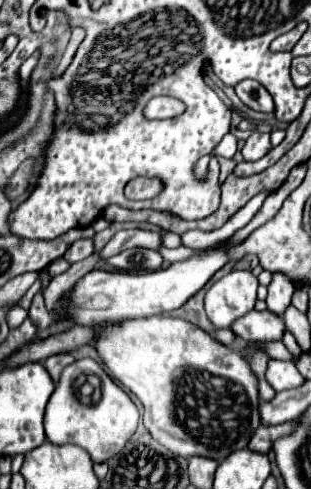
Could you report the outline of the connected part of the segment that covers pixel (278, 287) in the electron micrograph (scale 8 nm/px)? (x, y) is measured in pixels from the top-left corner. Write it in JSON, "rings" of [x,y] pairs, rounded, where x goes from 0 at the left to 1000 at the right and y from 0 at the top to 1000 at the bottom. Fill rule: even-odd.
{"rings":[[[884,560],[871,581],[865,581],[865,605],[859,605],[859,634],[910,646],[910,638],[929,630],[936,622],[936,605],[949,597],[949,581],[916,569],[910,560]]]}

